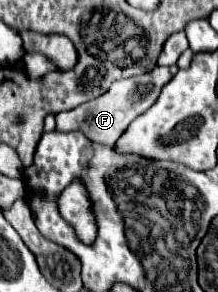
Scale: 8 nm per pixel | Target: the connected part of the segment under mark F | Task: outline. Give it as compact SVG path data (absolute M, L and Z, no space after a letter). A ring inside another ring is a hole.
M157 65L153 71L147 71L143 75L115 81L111 85L111 89L107 93L103 93L101 97L87 101L71 111L59 113L57 115L57 129L61 129L61 131L77 131L79 129L79 131L85 131L85 135L89 135L89 139L93 139L97 143L115 143L125 133L129 123L135 117L139 117L141 113L145 113L157 101L161 87L165 83L169 83L177 71L179 71L177 65L169 65L169 67Z

